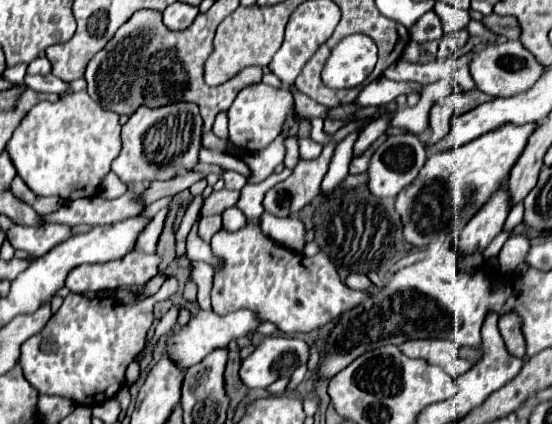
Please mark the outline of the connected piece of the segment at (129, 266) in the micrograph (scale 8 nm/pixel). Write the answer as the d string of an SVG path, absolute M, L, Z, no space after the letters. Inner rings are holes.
M139 249L125 255L121 261L111 261L105 265L79 265L73 269L65 281L71 293L119 289L119 287L141 287L159 273L159 255L147 255Z

